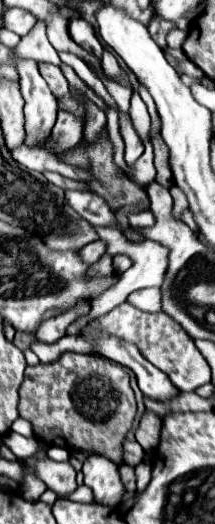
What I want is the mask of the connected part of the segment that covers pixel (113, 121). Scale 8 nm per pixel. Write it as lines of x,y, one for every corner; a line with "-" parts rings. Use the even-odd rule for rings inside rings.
105,106
105,114
107,114
107,126
109,126
109,136
115,144
115,164
125,172
129,171
125,160
123,160
123,138
119,134
119,116
117,110
113,106

